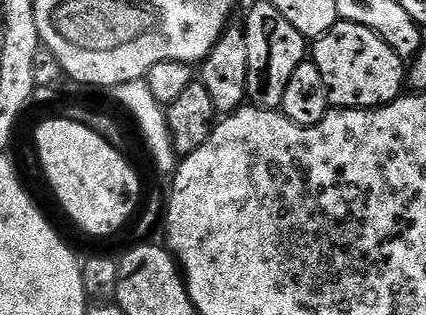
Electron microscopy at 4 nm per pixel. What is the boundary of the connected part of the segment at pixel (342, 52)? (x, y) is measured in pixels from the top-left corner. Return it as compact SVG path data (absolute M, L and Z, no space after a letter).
M338 20L327 35L312 42L311 60L319 67L323 83L327 83L330 106L339 109L377 109L389 105L402 96L407 85L407 65L403 58L391 51L375 31L359 27L359 23Z

